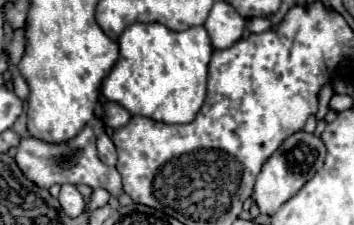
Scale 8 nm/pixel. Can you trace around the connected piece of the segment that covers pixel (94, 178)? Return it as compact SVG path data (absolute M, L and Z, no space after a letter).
M86 126L76 138L62 144L48 144L38 138L24 138L18 146L16 164L24 172L24 176L40 188L50 188L52 184L86 184L90 188L104 188L112 196L120 196L122 178L114 166L106 166L96 154L96 136L90 126Z

